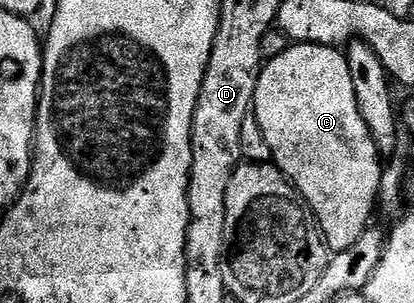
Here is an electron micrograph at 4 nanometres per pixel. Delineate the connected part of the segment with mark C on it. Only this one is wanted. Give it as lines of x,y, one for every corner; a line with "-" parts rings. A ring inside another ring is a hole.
317,43
289,45
282,57
269,59
261,66
252,98
252,111
272,154
271,162
296,186
316,216
329,252
350,249
350,245
354,245
354,241
358,241
358,237
369,230
372,210
378,207
382,157
366,129
366,121
362,121
362,113
358,113
358,100
354,98
354,81
350,81
347,54
335,47

